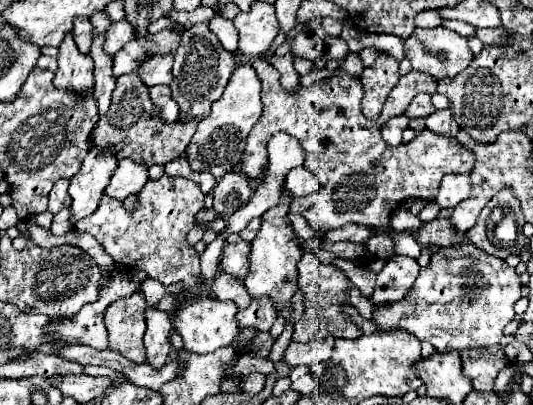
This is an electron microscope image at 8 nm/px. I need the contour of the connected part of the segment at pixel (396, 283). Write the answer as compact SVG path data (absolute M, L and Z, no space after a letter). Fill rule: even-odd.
M391 256L385 268L377 274L377 288L371 296L373 304L399 302L411 290L419 274L419 264L409 256Z

